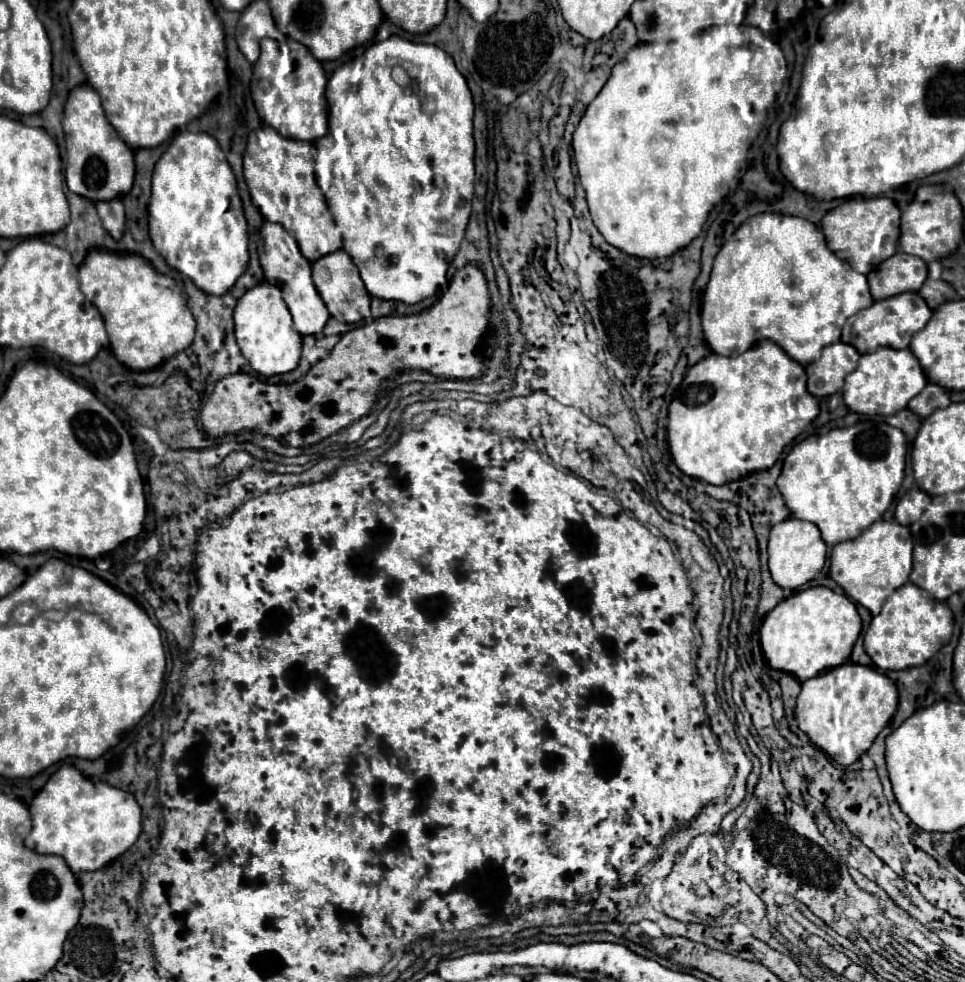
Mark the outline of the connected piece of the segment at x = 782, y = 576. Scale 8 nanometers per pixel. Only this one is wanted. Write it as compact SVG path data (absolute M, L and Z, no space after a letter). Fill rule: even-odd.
M795 517L777 523L769 535L769 571L775 583L783 589L797 589L811 581L825 565L827 559L827 545L821 537L819 527L809 521L801 521Z

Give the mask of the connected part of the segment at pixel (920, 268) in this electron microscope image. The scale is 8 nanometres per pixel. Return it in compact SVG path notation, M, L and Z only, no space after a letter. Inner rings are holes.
M895 253L867 275L873 299L887 299L905 291L919 291L927 279L927 265L915 255Z

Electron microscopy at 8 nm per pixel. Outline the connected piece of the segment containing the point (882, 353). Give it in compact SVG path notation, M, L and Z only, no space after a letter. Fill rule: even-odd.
M881 347L879 351L861 355L855 371L847 375L843 385L843 399L849 411L863 413L863 415L893 415L907 407L907 403L921 393L927 385L927 377L919 367L915 355L909 349L895 351L891 347Z

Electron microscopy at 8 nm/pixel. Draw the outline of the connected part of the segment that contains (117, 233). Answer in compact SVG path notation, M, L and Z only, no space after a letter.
M111 199L111 201L99 201L97 205L97 213L103 221L103 227L111 233L113 239L121 239L123 229L126 226L125 211L123 211L123 203L121 199Z

